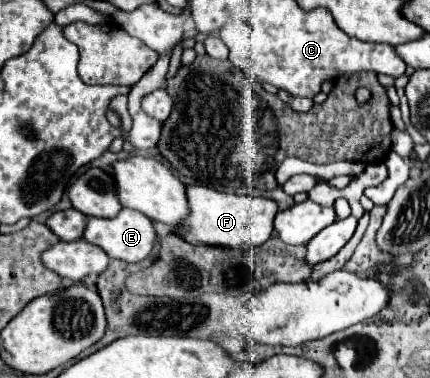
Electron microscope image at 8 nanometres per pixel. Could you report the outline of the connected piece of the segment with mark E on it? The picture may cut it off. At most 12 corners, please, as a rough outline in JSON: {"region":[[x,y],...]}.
{"region":[[123,208],[89,218],[83,240],[111,258],[141,262],[157,242],[153,222]]}

